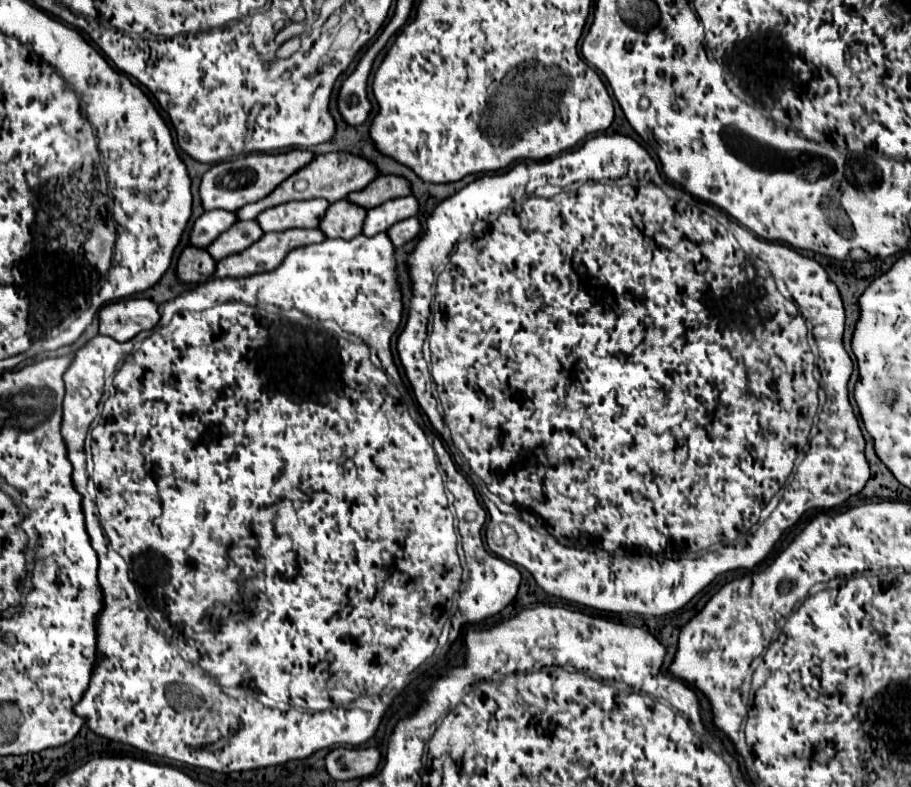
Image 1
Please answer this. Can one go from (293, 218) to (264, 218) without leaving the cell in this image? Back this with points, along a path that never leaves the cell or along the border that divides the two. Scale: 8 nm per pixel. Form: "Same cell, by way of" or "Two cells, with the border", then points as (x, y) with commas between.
Same cell, by way of (283, 225)

